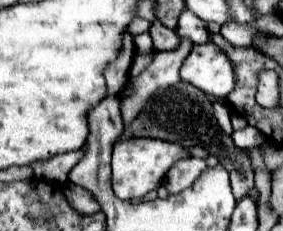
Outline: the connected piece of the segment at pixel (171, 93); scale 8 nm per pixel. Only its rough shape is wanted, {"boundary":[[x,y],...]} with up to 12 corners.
{"boundary":[[179,82],[155,92],[121,138],[203,146],[237,200],[251,160],[211,114],[211,98]]}

